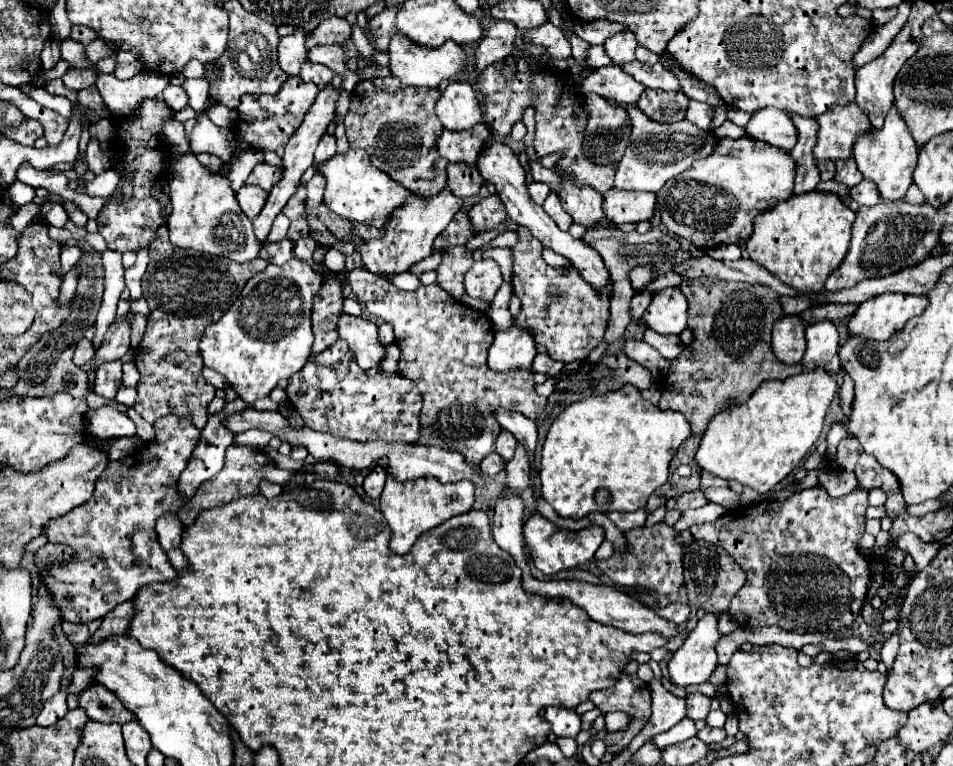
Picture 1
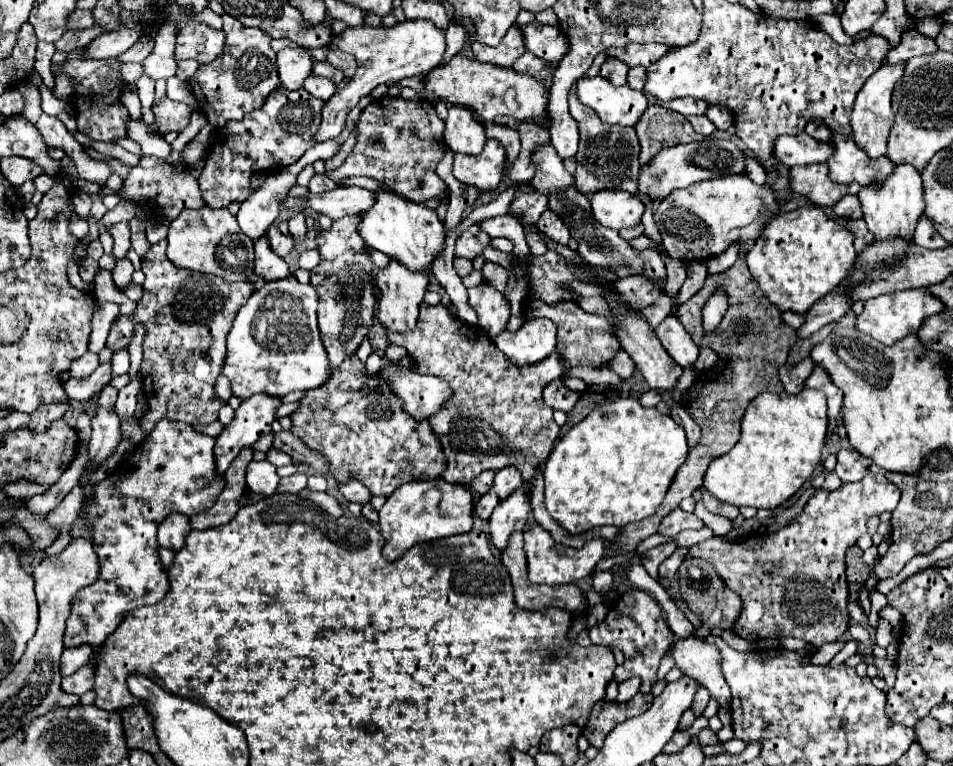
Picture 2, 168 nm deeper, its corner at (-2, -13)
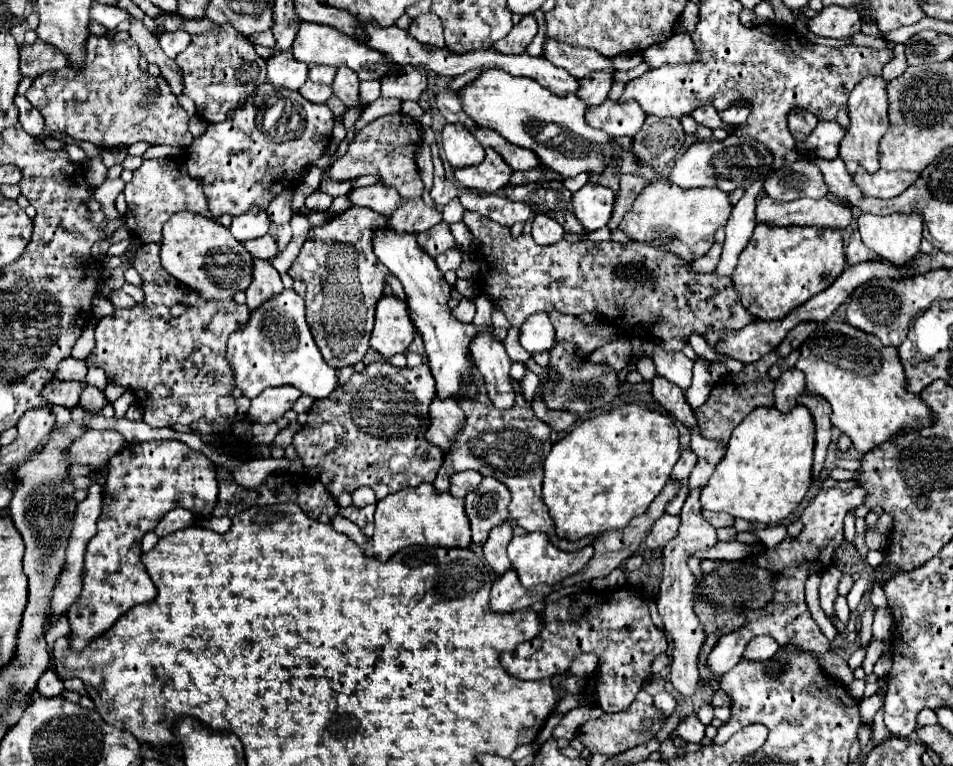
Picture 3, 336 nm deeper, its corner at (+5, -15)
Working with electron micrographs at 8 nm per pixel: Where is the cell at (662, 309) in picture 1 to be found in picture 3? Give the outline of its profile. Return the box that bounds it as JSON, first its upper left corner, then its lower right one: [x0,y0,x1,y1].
[654,344,694,392]

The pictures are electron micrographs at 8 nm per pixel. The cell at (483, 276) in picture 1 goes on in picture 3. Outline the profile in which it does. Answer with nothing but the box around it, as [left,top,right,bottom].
[472,332,516,410]

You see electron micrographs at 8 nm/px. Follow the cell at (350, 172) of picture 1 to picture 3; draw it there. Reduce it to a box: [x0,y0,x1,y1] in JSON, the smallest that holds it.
[374,228,478,400]

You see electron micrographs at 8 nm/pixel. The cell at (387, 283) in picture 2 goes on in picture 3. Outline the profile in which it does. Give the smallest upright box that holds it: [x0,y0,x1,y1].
[370,296,414,360]

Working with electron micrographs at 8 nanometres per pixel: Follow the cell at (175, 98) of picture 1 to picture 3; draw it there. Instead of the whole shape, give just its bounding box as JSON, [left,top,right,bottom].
[26,36,192,150]

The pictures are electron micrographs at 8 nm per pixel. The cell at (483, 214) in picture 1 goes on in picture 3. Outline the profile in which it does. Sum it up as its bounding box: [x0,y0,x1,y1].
[436,248,462,274]

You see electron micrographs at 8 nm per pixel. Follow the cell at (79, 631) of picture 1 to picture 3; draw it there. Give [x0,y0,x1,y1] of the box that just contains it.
[38,668,64,698]

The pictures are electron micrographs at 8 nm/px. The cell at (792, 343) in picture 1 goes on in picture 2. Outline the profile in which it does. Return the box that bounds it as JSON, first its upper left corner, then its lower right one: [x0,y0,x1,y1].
[779,356,815,394]

